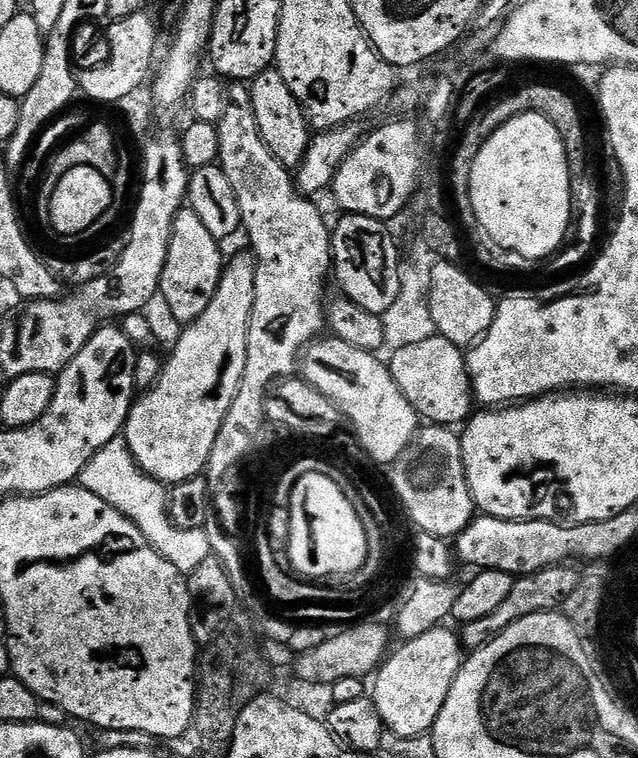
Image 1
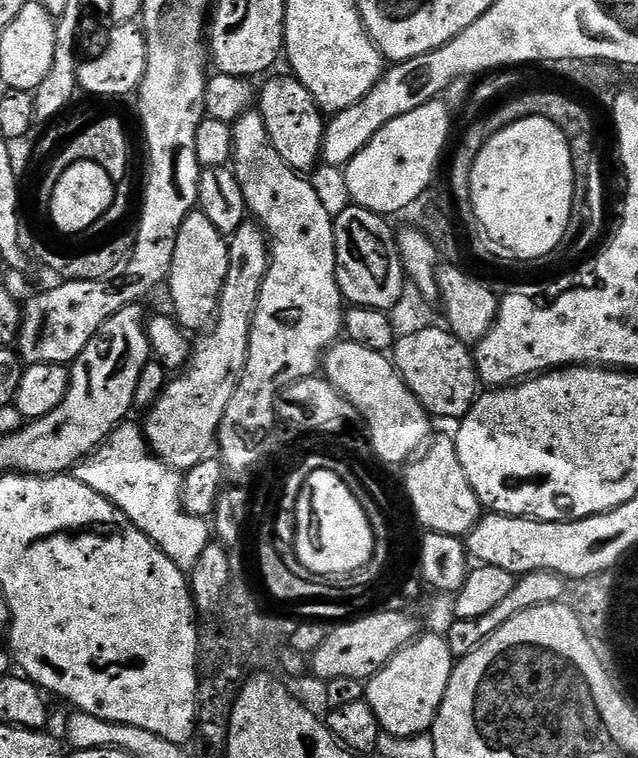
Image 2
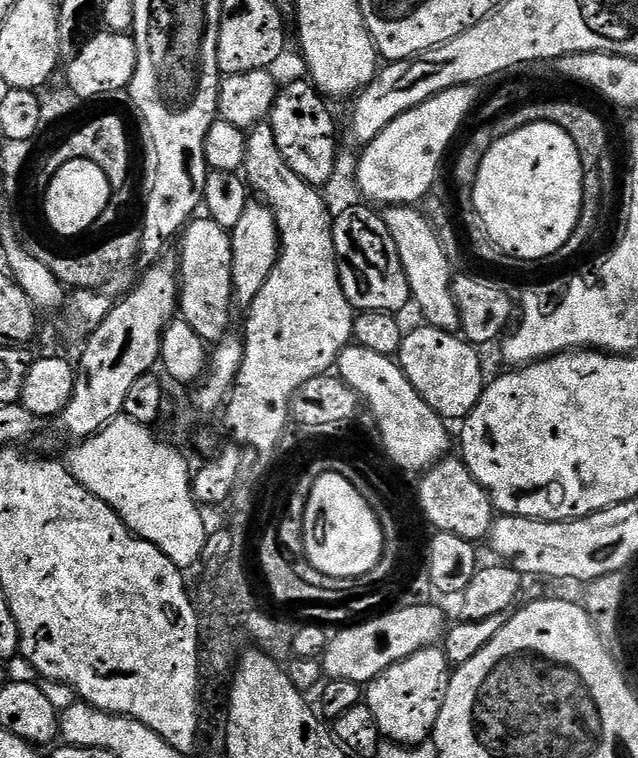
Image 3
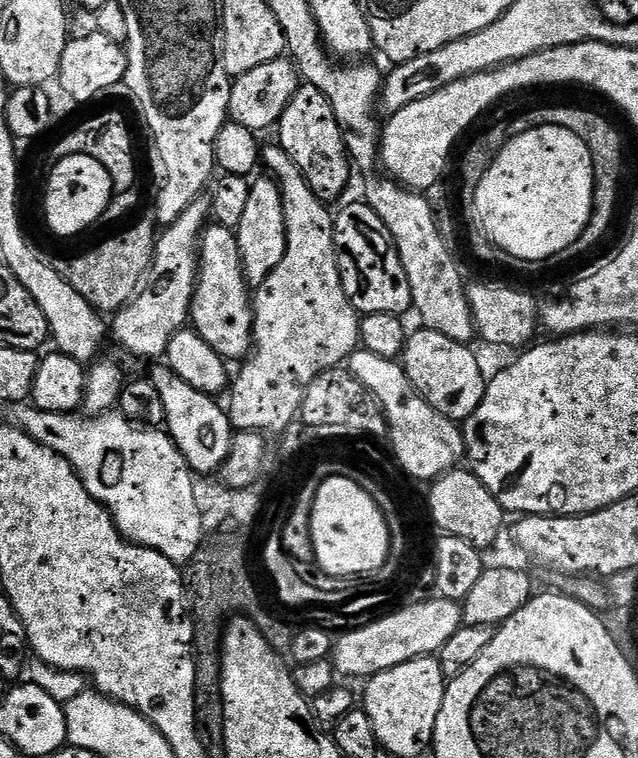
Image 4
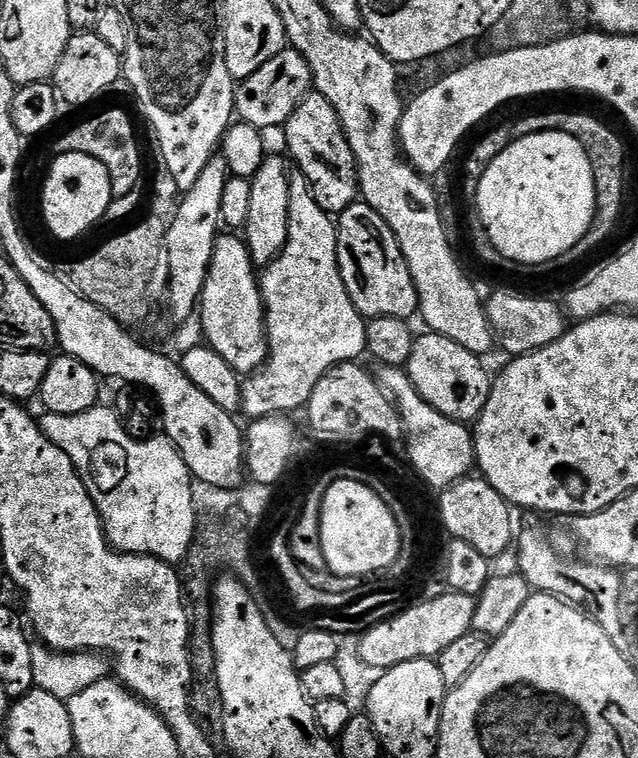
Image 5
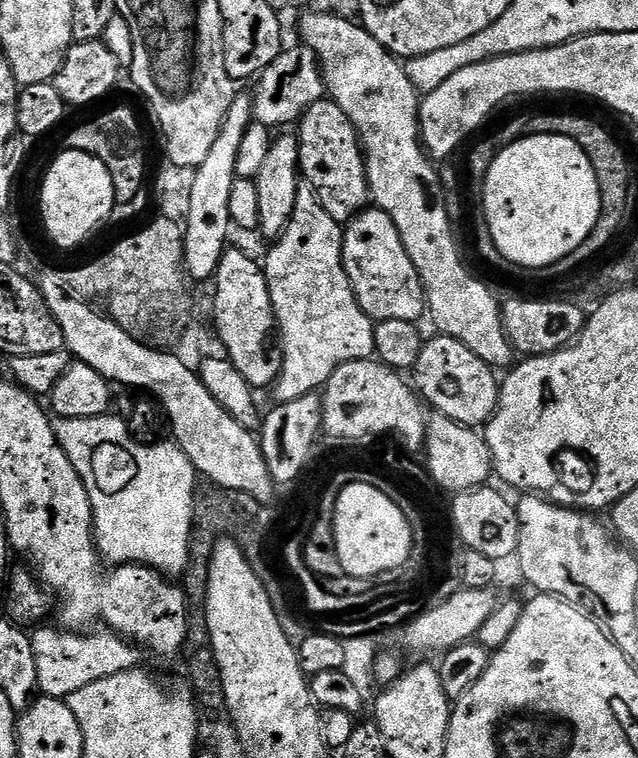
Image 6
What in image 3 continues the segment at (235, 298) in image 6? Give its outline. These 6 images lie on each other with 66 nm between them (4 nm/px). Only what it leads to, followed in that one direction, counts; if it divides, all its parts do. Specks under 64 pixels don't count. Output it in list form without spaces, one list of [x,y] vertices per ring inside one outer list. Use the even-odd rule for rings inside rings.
[[[207,218],[188,221],[179,237],[179,315],[205,342],[219,342],[229,335],[232,324],[232,237],[229,229]]]

